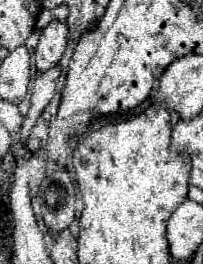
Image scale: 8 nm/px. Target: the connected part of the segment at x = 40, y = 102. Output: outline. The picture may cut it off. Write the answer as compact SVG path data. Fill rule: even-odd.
M52 66L50 70L46 72L40 72L32 84L32 94L30 94L30 108L26 112L26 116L22 118L22 126L18 130L18 138L20 142L28 142L28 136L32 132L32 126L36 124L36 120L40 118L40 114L48 108L52 96L54 96L54 90L56 90L56 84L58 84L58 78L60 78L60 66Z

